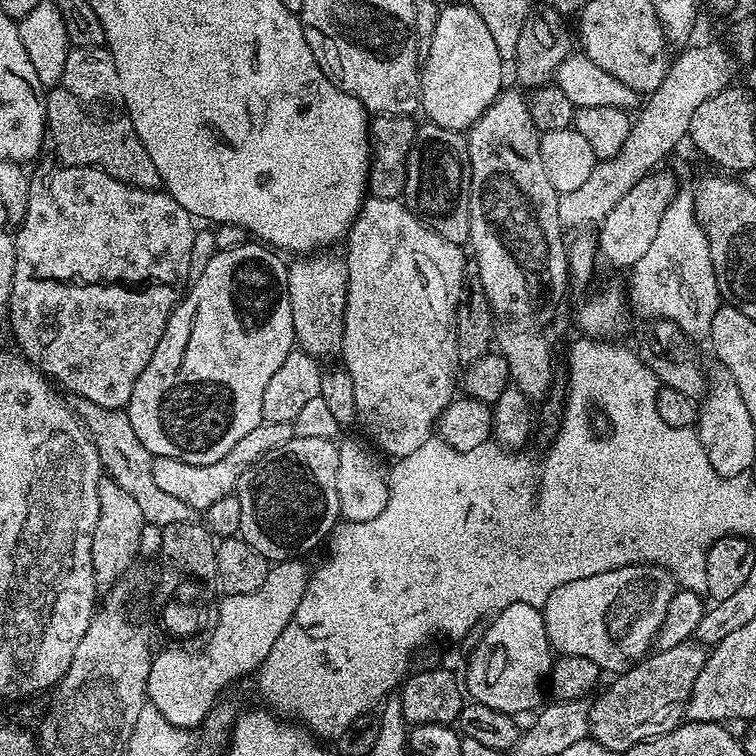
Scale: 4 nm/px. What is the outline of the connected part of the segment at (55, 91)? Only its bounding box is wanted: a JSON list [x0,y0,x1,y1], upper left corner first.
[44,86,161,188]

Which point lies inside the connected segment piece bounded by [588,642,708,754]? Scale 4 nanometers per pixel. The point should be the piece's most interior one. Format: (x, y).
(649, 699)

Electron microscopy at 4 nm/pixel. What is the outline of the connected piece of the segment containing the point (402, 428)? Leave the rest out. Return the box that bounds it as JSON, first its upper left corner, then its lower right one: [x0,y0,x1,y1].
[339,196,465,458]

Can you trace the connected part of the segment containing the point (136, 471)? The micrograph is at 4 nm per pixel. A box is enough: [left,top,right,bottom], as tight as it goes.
[70,398,197,529]

